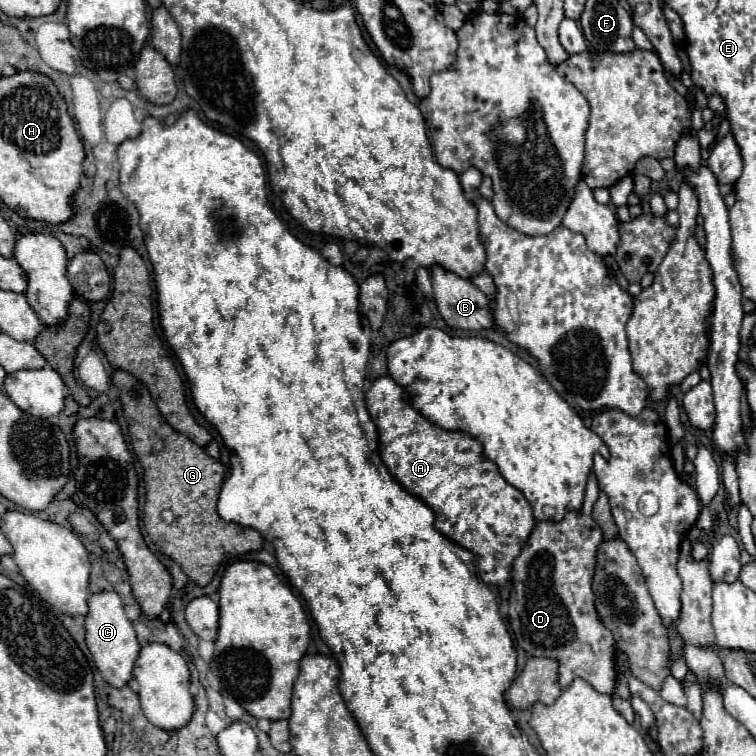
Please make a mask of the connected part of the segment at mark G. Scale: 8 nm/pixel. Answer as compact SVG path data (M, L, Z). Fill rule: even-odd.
M116 370L112 382L120 392L132 450L144 468L144 526L156 548L178 562L198 586L210 584L222 564L236 560L246 552L262 550L264 538L256 530L226 522L216 512L216 502L226 476L224 466L162 418L148 388L144 388L138 378L124 370Z

